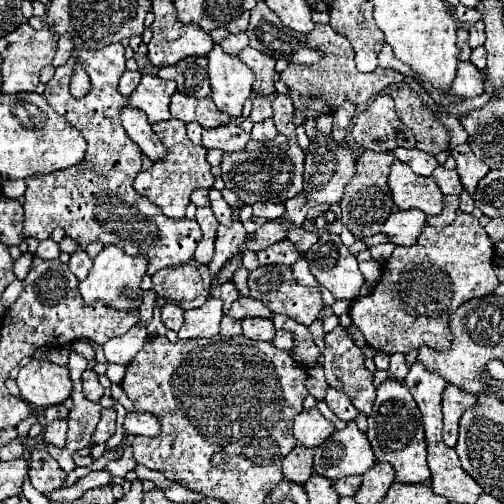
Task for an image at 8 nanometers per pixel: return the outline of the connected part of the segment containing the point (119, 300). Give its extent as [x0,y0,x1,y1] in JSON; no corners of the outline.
[80,246,146,312]

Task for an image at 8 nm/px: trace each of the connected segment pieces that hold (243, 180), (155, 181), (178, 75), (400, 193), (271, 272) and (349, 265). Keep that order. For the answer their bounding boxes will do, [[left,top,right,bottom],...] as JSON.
[[222,140,304,204],[134,118,214,218],[158,56,210,98],[388,160,442,216],[248,264,324,326],[304,234,364,300]]

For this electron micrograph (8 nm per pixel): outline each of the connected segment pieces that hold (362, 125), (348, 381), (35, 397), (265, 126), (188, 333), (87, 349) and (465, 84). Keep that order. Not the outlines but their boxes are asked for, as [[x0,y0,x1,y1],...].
[[352,94,416,152],[322,324,376,416],[16,360,72,408],[252,118,278,142],[178,298,222,340],[71,339,96,361],[450,62,484,98]]

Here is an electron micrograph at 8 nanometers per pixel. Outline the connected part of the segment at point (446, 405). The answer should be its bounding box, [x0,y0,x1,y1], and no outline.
[442,386,478,446]

